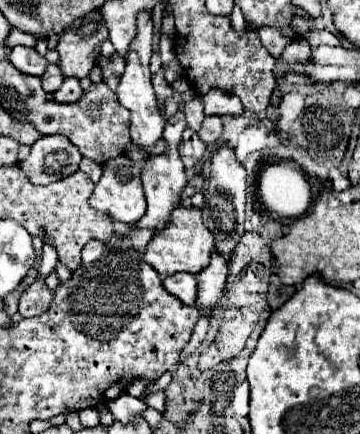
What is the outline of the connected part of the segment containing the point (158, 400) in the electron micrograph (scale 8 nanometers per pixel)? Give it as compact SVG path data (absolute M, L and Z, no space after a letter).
M159 390L159 392L155 392L153 396L147 396L145 402L147 402L151 408L155 408L157 412L163 414L163 410L165 410L165 392Z

